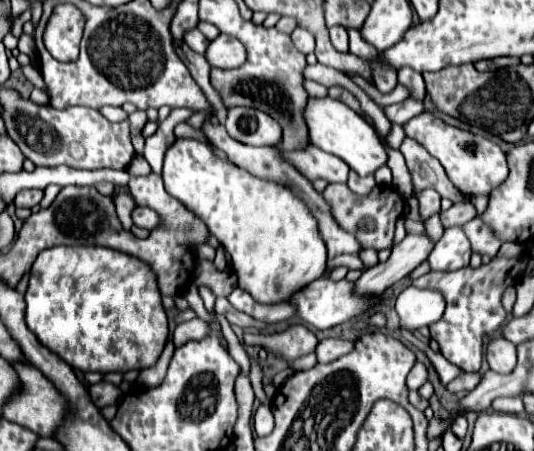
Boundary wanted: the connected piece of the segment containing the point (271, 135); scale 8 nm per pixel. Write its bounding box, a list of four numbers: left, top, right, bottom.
[227,108,281,146]

